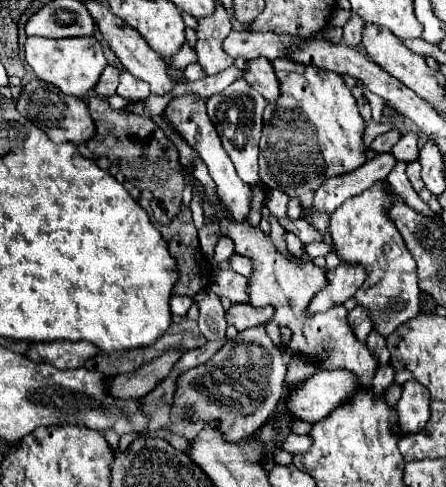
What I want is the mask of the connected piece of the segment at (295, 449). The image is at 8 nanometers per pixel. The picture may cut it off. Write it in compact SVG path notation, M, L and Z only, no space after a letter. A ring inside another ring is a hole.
M291 434L285 442L283 442L283 448L291 454L299 454L299 452L305 452L311 444L311 436L305 434L305 436L299 436L299 434Z

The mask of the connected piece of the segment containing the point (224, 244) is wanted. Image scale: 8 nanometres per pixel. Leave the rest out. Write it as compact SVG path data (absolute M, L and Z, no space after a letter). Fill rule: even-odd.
M221 236L221 238L219 238L219 242L217 242L217 246L215 246L213 264L217 266L219 262L227 260L231 254L235 254L235 248L233 248L233 244L231 244L231 238L229 238L229 236Z

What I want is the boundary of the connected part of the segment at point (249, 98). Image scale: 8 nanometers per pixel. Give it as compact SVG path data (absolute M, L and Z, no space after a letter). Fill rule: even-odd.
M235 80L221 94L211 96L207 102L209 102L209 118L211 118L213 126L217 128L223 148L227 150L229 158L233 160L239 178L243 182L255 186L255 182L259 180L257 154L259 154L259 136L261 136L261 128L263 128L261 116L263 116L267 100L263 100L263 96L259 96L259 92L255 92L251 86L247 86L245 80ZM241 112L245 114L243 120L241 120Z

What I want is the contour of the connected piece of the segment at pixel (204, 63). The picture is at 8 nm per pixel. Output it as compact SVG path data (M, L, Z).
M219 4L213 16L199 20L197 28L197 62L205 74L217 74L233 66L231 56L223 52L223 40L231 32L231 22L225 8Z

